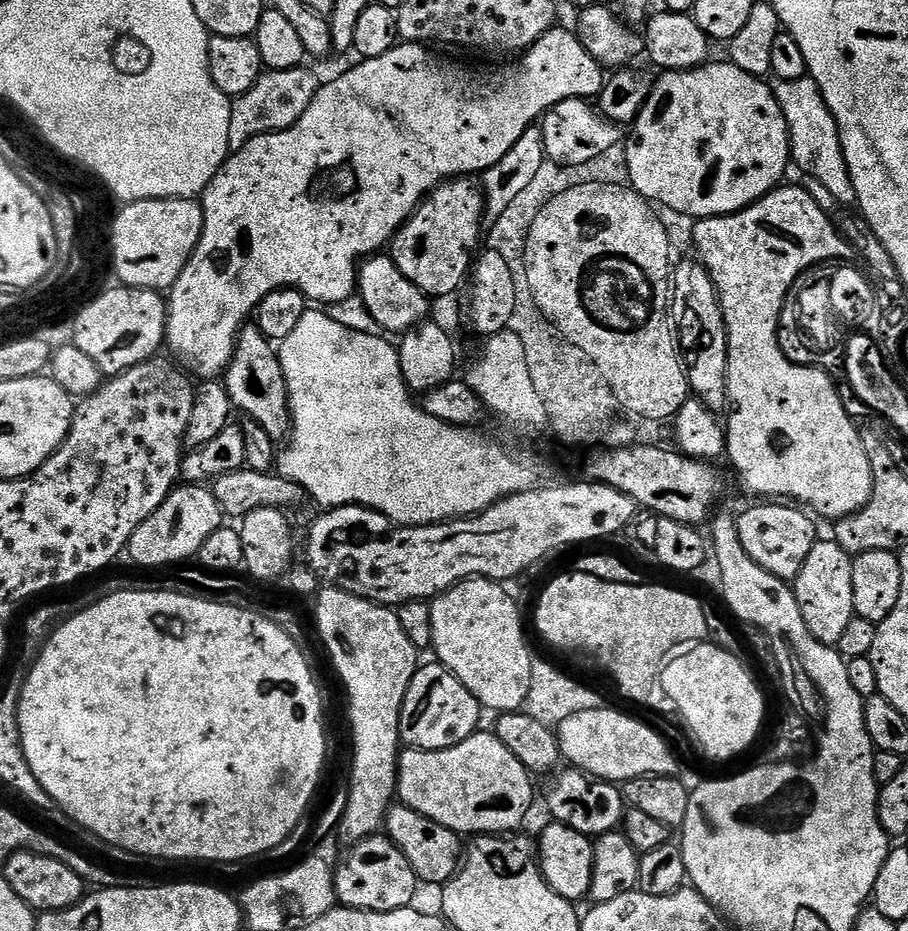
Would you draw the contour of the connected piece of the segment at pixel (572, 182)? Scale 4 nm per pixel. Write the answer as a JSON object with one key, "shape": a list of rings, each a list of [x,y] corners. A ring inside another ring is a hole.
{"shape":[[[619,143],[610,146],[610,150],[605,150],[602,154],[598,154],[598,158],[594,158],[582,166],[558,166],[546,162],[542,166],[542,170],[538,170],[538,175],[530,178],[530,186],[526,186],[526,190],[522,190],[522,194],[518,194],[518,198],[514,198],[514,202],[510,202],[510,206],[506,206],[506,210],[502,210],[500,217],[491,221],[492,229],[489,232],[487,229],[486,232],[487,247],[493,252],[502,254],[502,258],[506,258],[512,272],[523,273],[524,251],[526,242],[530,238],[530,226],[534,226],[534,218],[538,218],[541,210],[558,194],[583,184],[627,185],[628,163],[626,162],[625,145]]]}

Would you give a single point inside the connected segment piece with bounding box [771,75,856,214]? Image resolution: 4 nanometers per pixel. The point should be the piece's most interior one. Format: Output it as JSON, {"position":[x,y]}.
{"position":[813,135]}

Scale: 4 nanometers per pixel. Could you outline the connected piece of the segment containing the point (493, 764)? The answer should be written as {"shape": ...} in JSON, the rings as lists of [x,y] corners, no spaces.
{"shape":[[[478,730],[466,742],[458,742],[458,746],[450,746],[437,752],[417,752],[404,750],[398,761],[396,787],[399,803],[410,810],[438,822],[438,826],[446,826],[451,832],[465,834],[512,834],[524,824],[528,811],[532,808],[532,781],[526,766],[522,764],[502,744],[491,731]]]}

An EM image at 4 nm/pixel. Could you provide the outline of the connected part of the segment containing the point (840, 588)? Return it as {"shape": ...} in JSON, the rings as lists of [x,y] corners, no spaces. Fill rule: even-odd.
{"shape":[[[820,538],[810,554],[806,554],[806,560],[795,578],[794,591],[798,610],[802,610],[802,622],[806,622],[806,630],[810,630],[810,634],[823,644],[836,645],[847,623],[856,615],[852,562],[853,557],[838,546],[835,538]]]}

